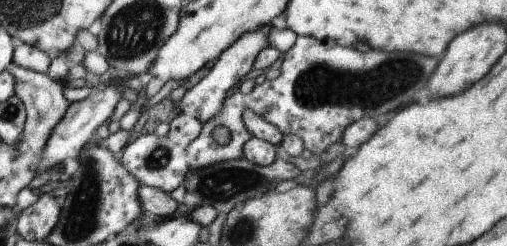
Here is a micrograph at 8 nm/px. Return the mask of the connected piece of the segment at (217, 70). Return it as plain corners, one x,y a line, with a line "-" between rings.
271,25
264,26
258,31
245,33
236,43
223,51
223,54
217,59
217,63
209,71
209,75
185,93
178,106
179,113
197,119
201,124
208,123
211,119
220,115
226,104
227,91
236,87
237,83
252,71
257,55
268,47
268,34
272,27

